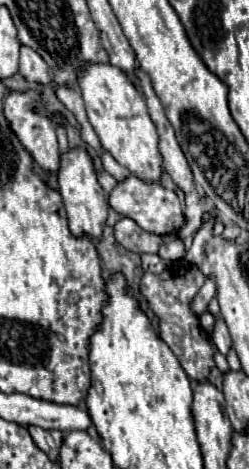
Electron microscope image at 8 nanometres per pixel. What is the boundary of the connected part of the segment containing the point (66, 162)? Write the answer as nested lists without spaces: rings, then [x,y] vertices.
[[[71,149],[69,153],[61,155],[61,169],[59,169],[59,179],[57,181],[59,181],[59,193],[61,193],[65,209],[67,209],[71,233],[75,237],[87,235],[93,243],[99,243],[99,239],[103,235],[105,221],[107,221],[109,205],[107,205],[105,191],[97,183],[97,175],[95,175],[91,157],[81,149]]]

